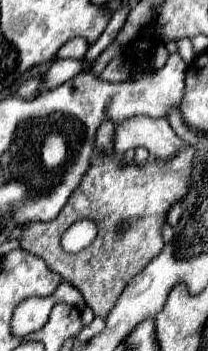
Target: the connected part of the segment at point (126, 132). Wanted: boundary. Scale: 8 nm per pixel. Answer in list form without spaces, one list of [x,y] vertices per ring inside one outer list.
[[[133,117],[115,127],[115,153],[123,155],[129,149],[145,147],[155,159],[167,161],[185,143],[171,129],[167,119]]]

